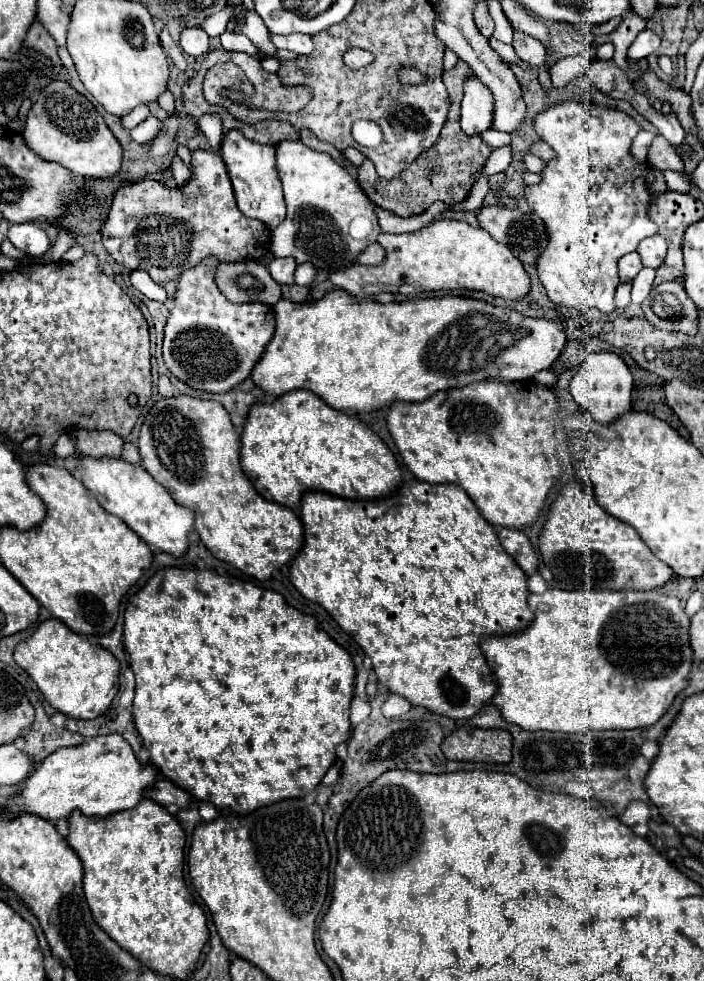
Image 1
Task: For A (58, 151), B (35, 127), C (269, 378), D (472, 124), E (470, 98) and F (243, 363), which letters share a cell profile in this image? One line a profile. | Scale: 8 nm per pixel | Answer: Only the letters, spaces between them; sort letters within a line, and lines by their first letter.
A B
C
D E
F

